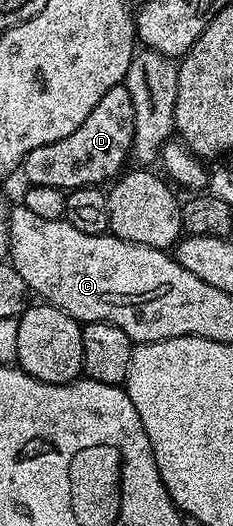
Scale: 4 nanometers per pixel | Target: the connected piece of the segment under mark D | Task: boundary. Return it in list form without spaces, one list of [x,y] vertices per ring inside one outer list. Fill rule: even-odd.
[[[121,83],[113,86],[113,90],[109,90],[105,98],[97,102],[97,106],[93,106],[93,114],[89,114],[89,118],[85,118],[85,122],[81,122],[81,126],[77,126],[69,138],[61,138],[61,142],[49,142],[49,146],[37,146],[37,150],[29,150],[22,162],[21,173],[23,172],[28,185],[57,186],[64,190],[103,186],[114,181],[124,171],[123,163],[129,160],[132,142],[133,98],[129,98],[126,83]]]

